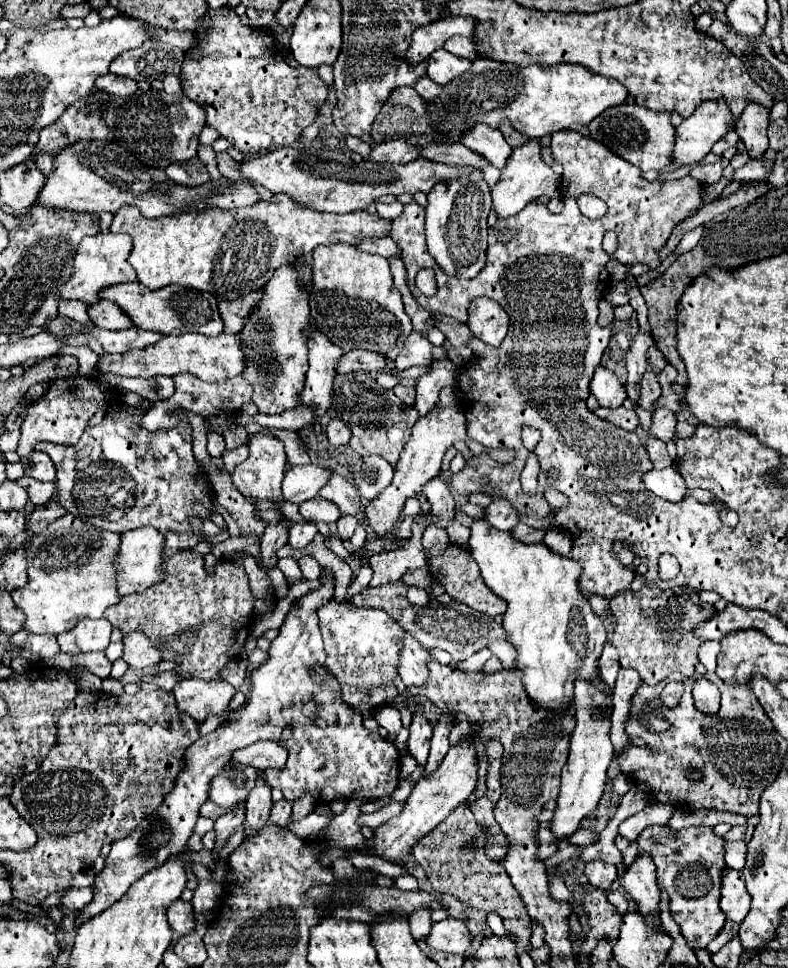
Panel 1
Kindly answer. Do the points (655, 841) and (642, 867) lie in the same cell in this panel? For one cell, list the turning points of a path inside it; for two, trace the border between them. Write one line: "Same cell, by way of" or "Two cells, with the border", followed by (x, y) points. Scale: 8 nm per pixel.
Two cells, with the border (638, 854), (642, 854), (642, 852), (649, 852), (652, 855), (653, 861), (656, 865), (656, 876), (658, 879), (657, 883), (661, 889)

